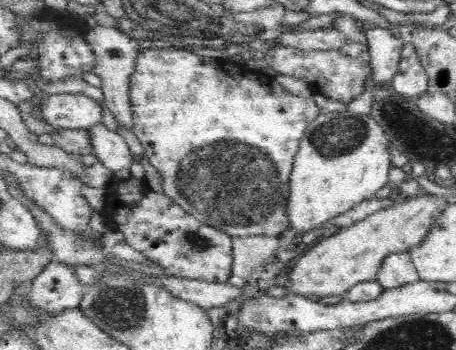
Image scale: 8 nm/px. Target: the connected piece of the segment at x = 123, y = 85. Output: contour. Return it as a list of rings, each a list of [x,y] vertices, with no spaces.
[[[97,24],[93,28],[89,28],[87,35],[85,35],[91,43],[98,63],[94,67],[93,73],[100,77],[102,84],[101,89],[104,95],[103,107],[112,111],[115,119],[120,127],[132,130],[132,98],[130,98],[130,79],[136,71],[136,63],[138,57],[142,55],[142,47],[138,45],[139,41],[130,38],[118,28],[106,27]]]

